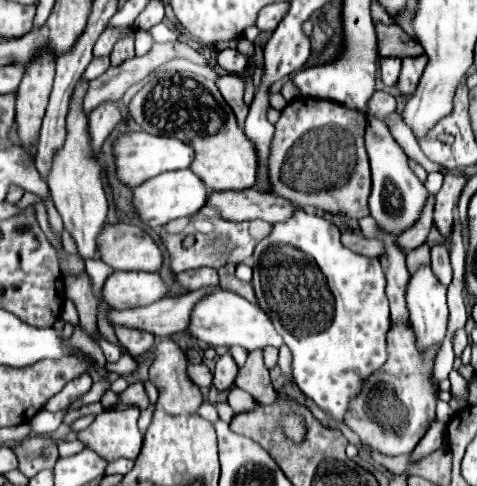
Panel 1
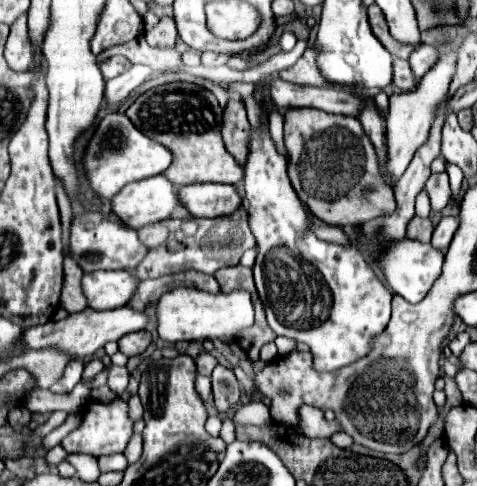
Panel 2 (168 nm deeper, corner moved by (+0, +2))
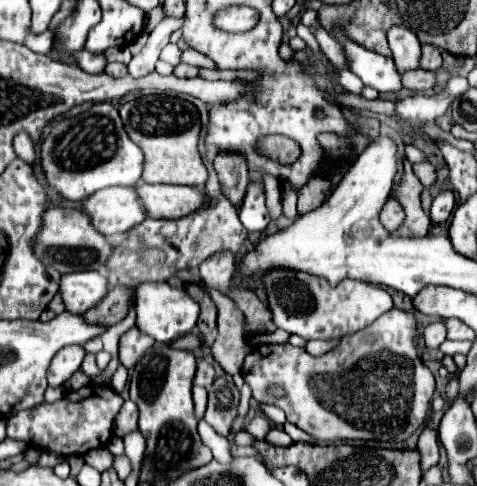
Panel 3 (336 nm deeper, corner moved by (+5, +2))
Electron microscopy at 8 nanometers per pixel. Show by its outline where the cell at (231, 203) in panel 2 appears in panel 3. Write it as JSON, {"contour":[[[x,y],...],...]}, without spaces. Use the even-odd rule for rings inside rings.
{"contour":[[[139,182],[133,188],[139,188],[139,200],[143,200],[143,208],[147,208],[147,214],[151,218],[167,218],[167,220],[177,220],[183,218],[191,212],[195,212],[205,200],[203,192],[193,186],[169,186],[169,184],[145,184]]]}

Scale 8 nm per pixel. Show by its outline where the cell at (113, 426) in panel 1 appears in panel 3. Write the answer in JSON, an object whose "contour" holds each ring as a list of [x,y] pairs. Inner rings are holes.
{"contour":[[[89,384],[75,392],[65,392],[61,400],[49,404],[43,402],[31,410],[23,410],[7,418],[7,436],[13,440],[23,440],[45,452],[57,452],[61,456],[83,456],[89,450],[107,446],[113,420],[123,406],[123,398],[105,384]]]}

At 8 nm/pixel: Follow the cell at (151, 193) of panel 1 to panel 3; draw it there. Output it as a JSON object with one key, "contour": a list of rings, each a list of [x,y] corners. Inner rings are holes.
{"contour":[[[123,186],[103,188],[91,194],[85,202],[81,202],[81,208],[87,216],[91,216],[91,224],[95,224],[103,236],[127,232],[147,218],[135,190]]]}

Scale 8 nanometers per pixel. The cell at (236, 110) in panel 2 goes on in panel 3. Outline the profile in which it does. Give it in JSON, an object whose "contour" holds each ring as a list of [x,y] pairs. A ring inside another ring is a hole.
{"contour":[[[219,154],[213,166],[219,176],[223,196],[227,196],[227,200],[231,200],[235,208],[239,208],[239,204],[243,202],[243,192],[249,184],[245,160],[239,154]]]}

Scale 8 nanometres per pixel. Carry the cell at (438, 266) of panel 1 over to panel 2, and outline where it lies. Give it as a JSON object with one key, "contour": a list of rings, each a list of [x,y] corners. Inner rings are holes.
{"contour":[[[442,218],[440,224],[436,226],[434,234],[432,234],[432,246],[436,246],[436,250],[440,250],[440,252],[446,252],[448,244],[452,242],[456,228],[458,228],[456,218]]]}

